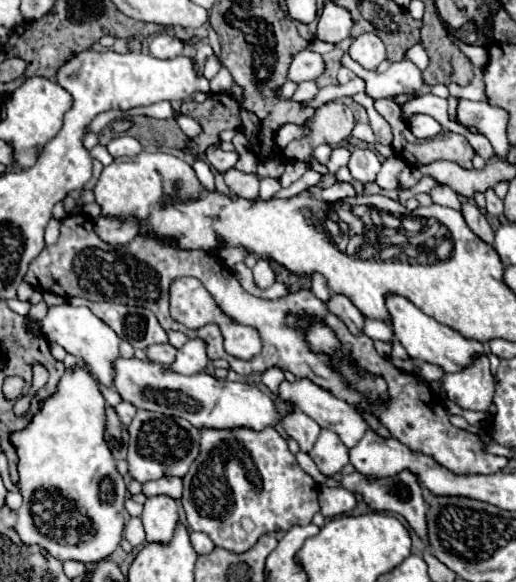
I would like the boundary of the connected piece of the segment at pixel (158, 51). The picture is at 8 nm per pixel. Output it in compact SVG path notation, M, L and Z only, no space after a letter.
M159 33L153 37L153 41L149 43L149 49L151 49L151 55L157 57L157 59L173 59L177 55L183 53L183 47L185 43L177 37L171 37L167 33Z

